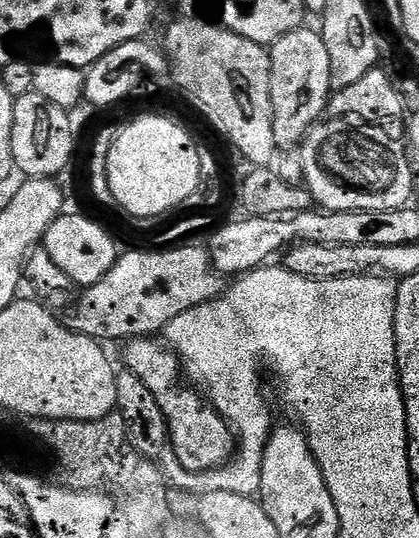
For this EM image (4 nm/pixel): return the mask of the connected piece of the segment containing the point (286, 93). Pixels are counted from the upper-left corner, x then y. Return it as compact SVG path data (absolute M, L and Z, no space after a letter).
M299 28L280 36L270 52L270 91L272 92L272 132L279 151L301 147L306 135L325 115L330 104L330 65L328 47L317 29Z

